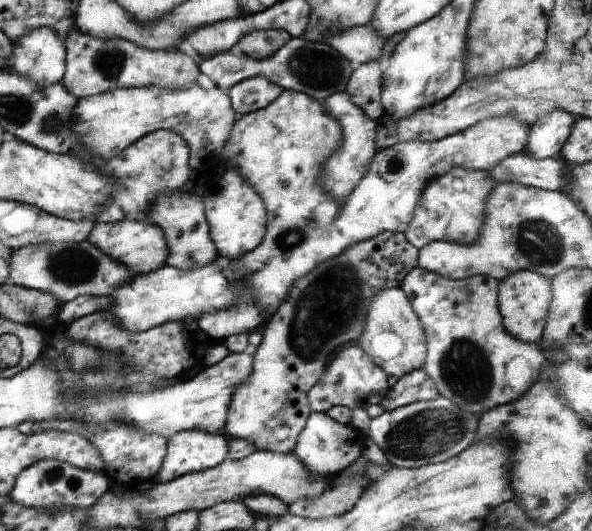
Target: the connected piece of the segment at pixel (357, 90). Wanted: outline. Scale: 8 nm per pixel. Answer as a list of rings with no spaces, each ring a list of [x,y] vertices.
[[[379,61],[360,64],[350,76],[346,93],[369,116],[376,121],[385,116],[385,108],[381,104],[382,79],[385,75],[384,66]]]

